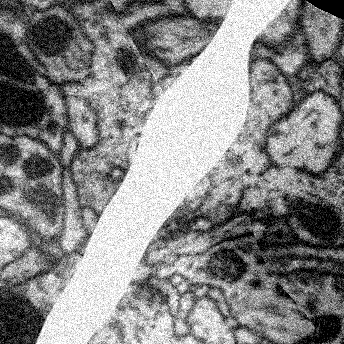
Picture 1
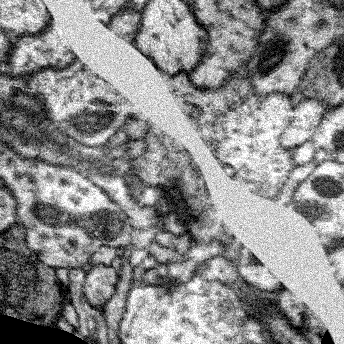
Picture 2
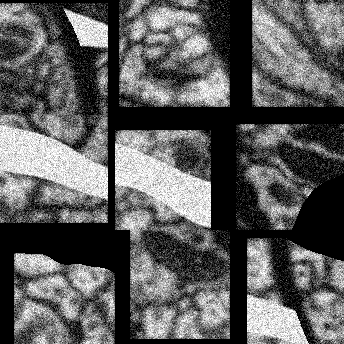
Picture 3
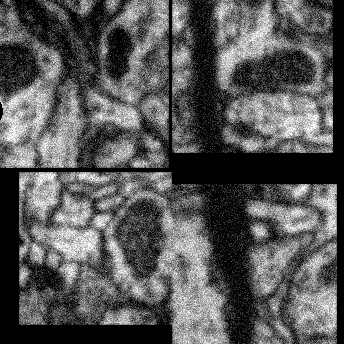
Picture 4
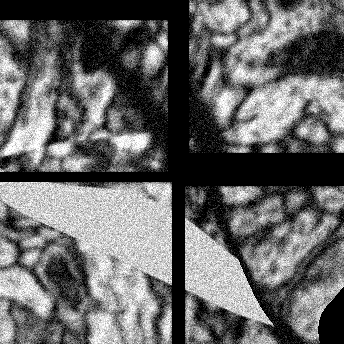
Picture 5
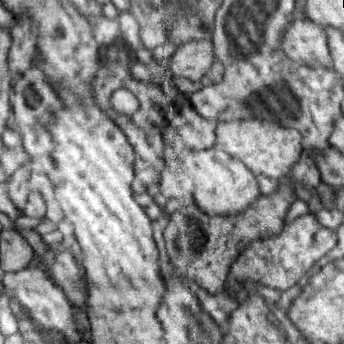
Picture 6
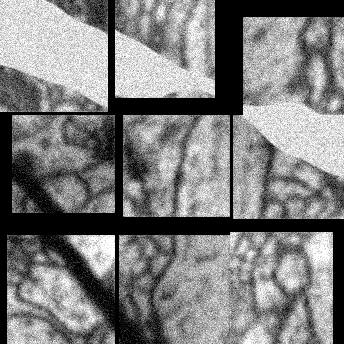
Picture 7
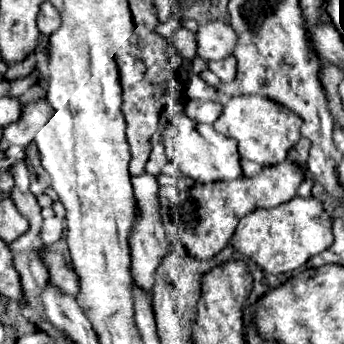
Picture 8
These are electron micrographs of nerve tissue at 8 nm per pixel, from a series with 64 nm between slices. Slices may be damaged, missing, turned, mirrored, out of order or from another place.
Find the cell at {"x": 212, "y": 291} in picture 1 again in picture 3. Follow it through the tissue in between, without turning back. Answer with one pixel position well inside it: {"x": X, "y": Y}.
{"x": 202, "y": 299}

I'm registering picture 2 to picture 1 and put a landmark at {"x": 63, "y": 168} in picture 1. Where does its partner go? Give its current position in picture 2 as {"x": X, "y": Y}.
{"x": 300, "y": 178}

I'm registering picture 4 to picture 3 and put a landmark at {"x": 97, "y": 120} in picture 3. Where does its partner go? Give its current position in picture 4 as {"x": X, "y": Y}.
{"x": 263, "y": 304}

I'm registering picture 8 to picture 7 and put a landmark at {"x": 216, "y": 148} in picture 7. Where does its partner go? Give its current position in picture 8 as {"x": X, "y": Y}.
{"x": 92, "y": 109}

